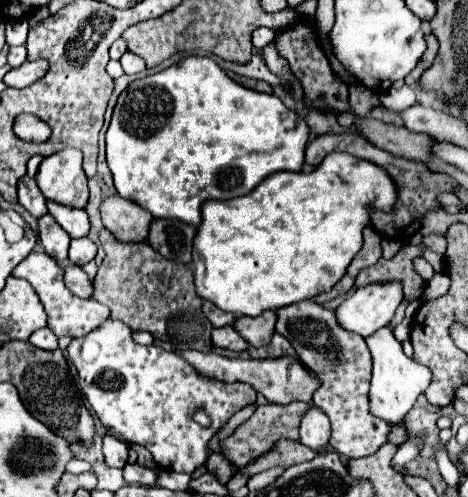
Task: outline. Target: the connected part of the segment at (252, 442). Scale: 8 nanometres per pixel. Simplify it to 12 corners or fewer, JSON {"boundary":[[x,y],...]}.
{"boundary":[[308,404],[258,406],[224,442],[240,470],[280,438],[300,438]]}

